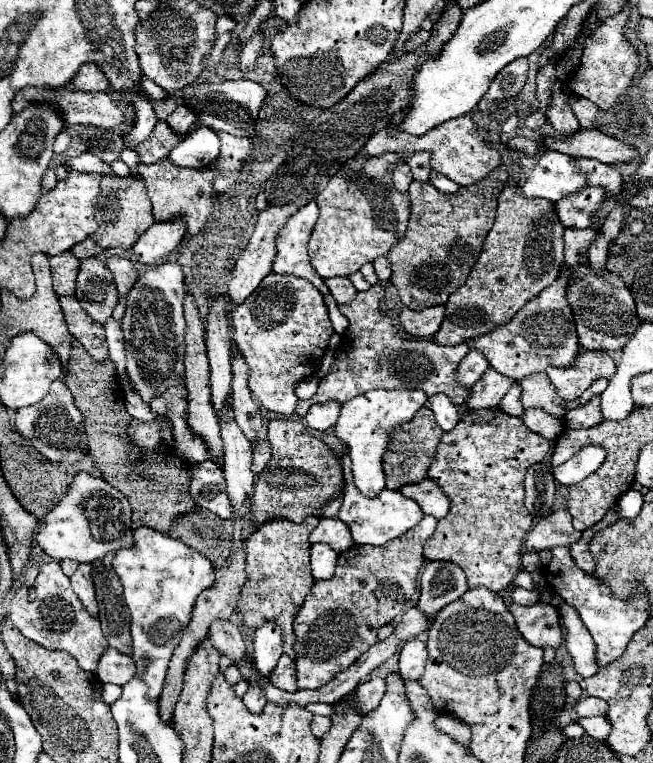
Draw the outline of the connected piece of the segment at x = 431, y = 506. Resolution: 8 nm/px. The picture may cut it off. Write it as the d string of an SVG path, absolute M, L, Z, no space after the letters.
M424 479L414 485L404 485L400 491L404 493L404 497L414 499L426 515L432 515L436 519L446 517L450 501L446 493L432 479Z

